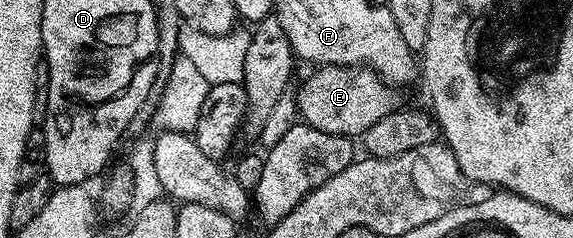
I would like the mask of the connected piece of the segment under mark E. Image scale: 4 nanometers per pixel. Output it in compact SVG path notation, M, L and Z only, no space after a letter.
M325 64L317 67L315 71L316 73L306 77L301 82L300 89L294 92L299 119L314 130L360 138L366 130L370 130L370 126L374 126L374 122L378 122L378 118L394 111L393 89L386 86L371 68Z

